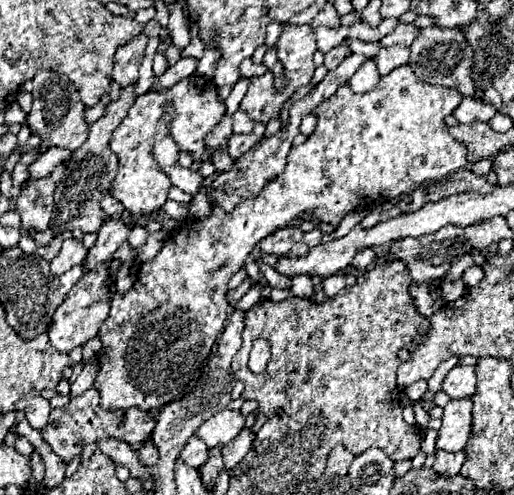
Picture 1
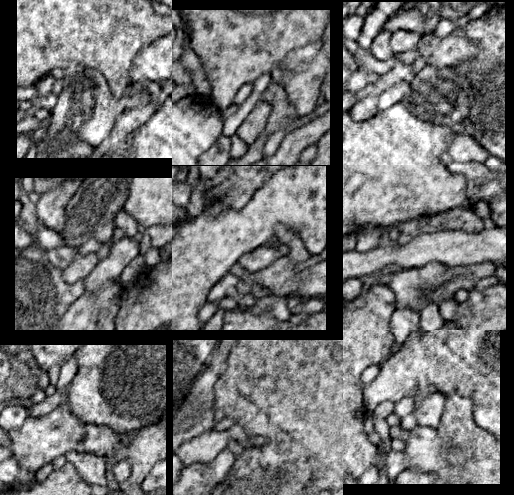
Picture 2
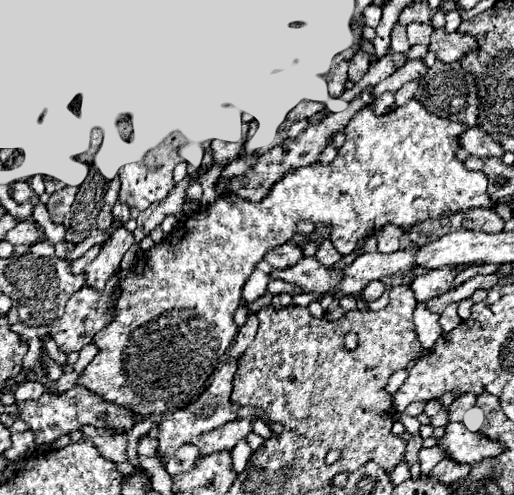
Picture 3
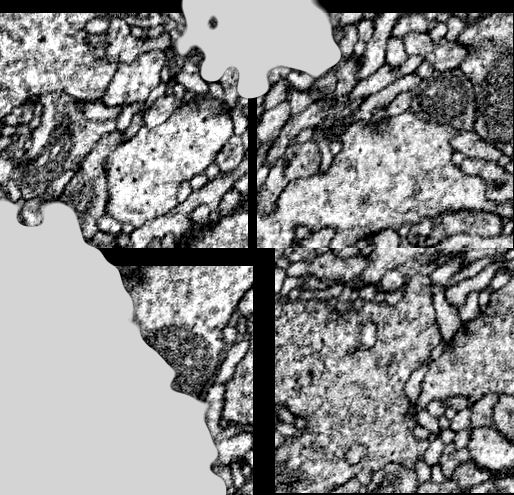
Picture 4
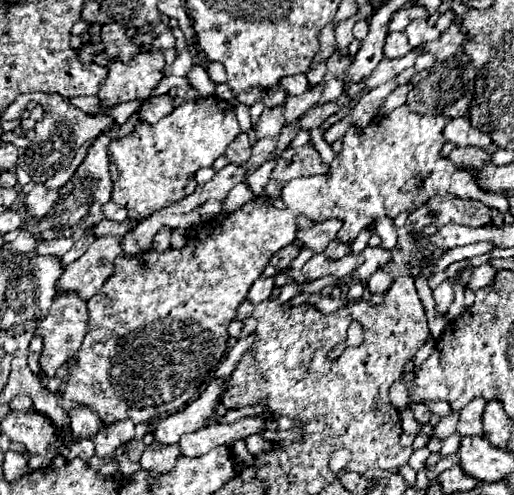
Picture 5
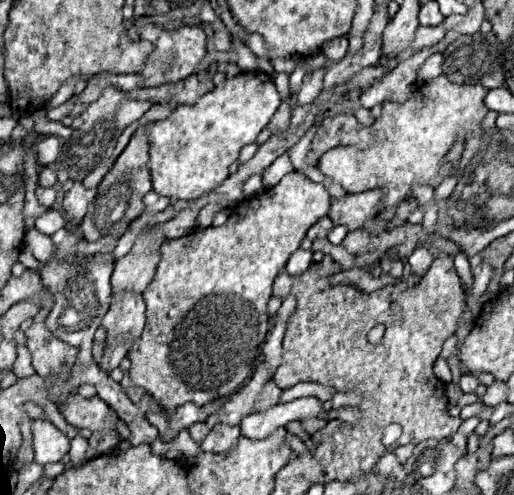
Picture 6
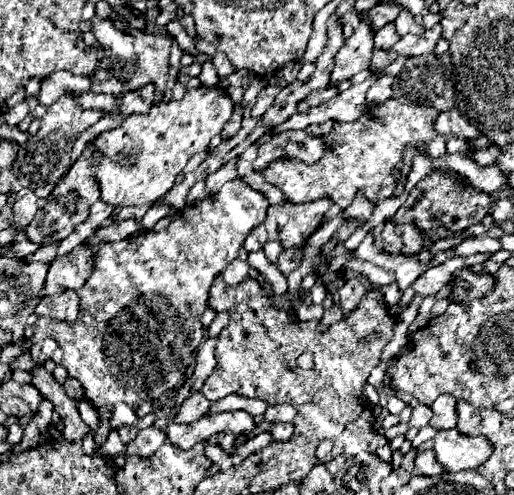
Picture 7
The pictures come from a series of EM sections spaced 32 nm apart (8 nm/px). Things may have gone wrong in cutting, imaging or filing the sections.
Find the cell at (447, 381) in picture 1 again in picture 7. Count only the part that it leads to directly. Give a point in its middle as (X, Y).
(444, 409)

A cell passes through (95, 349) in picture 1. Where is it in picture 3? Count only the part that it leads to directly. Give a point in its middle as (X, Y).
(88, 353)

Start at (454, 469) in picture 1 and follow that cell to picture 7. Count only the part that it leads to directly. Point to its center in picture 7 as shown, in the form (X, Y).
(425, 465)

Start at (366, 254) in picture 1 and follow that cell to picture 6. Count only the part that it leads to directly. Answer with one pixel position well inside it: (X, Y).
(421, 260)

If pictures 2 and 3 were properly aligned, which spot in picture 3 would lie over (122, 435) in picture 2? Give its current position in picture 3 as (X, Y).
(145, 416)

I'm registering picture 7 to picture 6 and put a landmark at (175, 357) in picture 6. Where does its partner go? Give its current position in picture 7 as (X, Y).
(107, 352)

